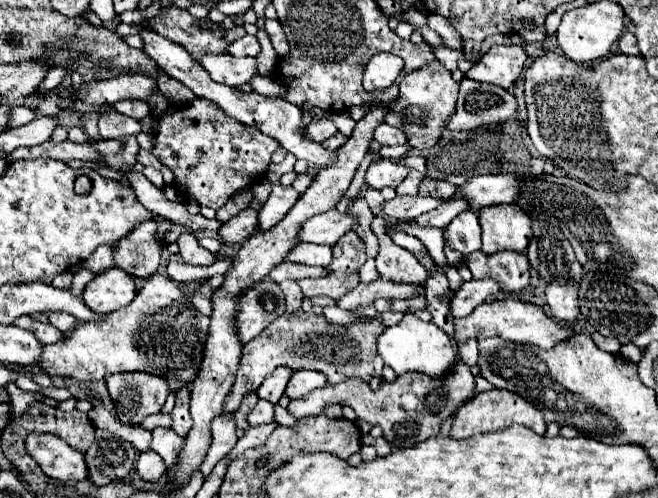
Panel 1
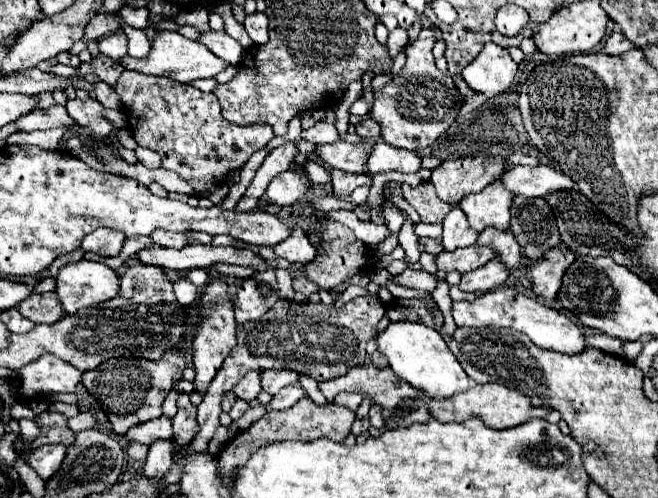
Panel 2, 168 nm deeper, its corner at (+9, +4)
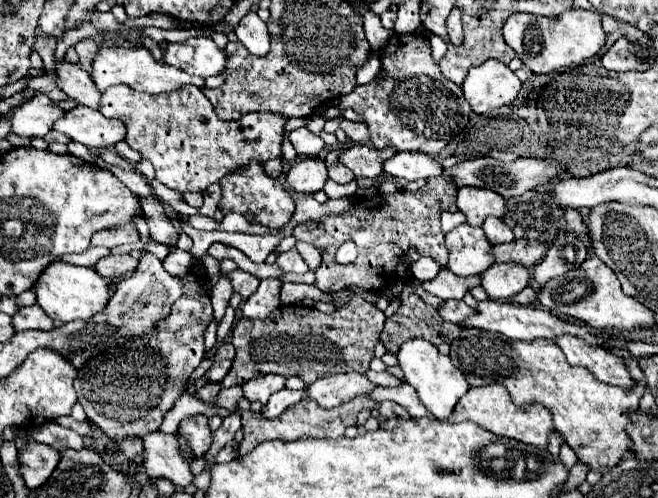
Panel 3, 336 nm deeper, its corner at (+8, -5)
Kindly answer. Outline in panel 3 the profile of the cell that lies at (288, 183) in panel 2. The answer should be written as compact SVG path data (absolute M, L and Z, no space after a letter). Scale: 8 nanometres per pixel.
M320 158L296 160L286 176L286 184L296 194L314 194L324 188L326 180L328 180L328 172Z

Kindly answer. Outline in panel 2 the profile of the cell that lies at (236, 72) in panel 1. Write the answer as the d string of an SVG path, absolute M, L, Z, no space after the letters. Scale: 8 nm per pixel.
M163 31L163 33L157 33L153 43L151 43L151 51L145 59L135 59L135 57L129 57L125 55L121 59L121 65L125 69L133 69L133 71L139 71L139 73L145 73L145 75L157 75L157 77L171 77L179 83L191 83L195 79L207 79L207 77L215 77L219 71L225 71L229 67L227 61L221 61L217 55L213 55L203 43L199 41L191 41L179 33L173 33L173 31Z

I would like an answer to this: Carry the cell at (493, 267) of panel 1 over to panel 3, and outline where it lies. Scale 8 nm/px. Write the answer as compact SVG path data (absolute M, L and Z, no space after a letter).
M488 216L482 224L488 240L496 246L496 244L504 244L504 242L512 242L514 240L514 234L512 230L500 220L500 218L494 218L494 216Z

